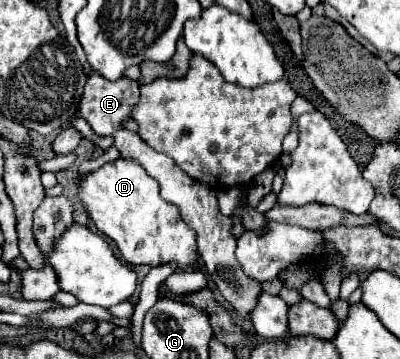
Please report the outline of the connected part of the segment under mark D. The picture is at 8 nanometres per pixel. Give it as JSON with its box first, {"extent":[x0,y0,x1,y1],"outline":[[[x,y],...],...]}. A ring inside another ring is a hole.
{"extent":[76,158,196,270],"outline":[[[118,158],[78,178],[76,196],[96,228],[116,242],[128,264],[158,266],[174,262],[178,270],[188,270],[196,264],[196,234],[182,222],[178,208],[160,198],[158,182],[138,162]]]}

